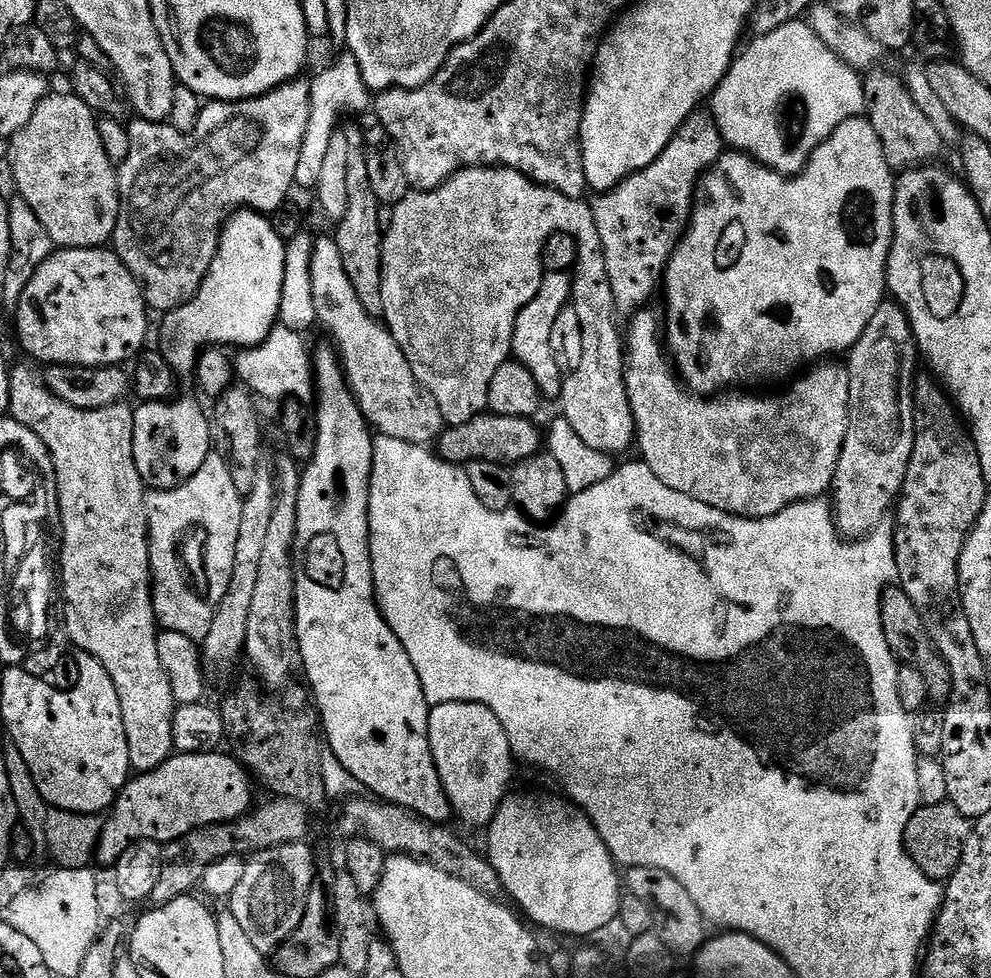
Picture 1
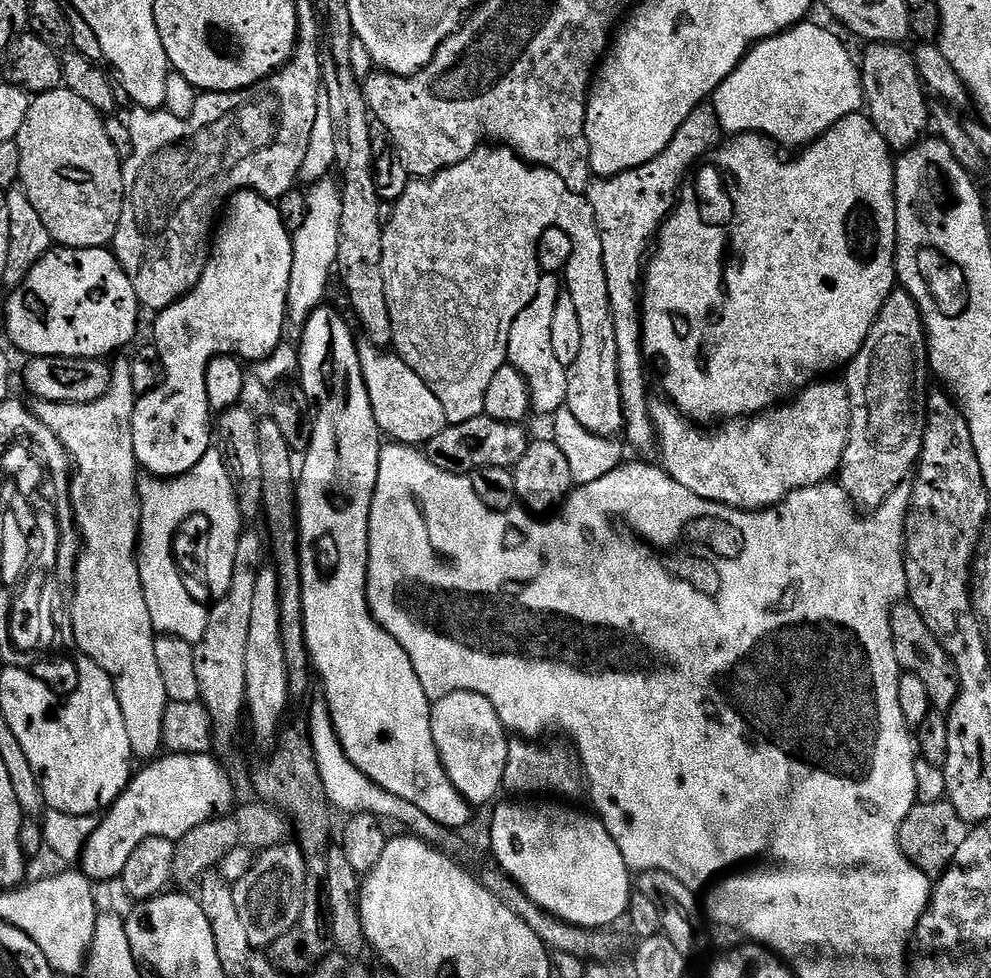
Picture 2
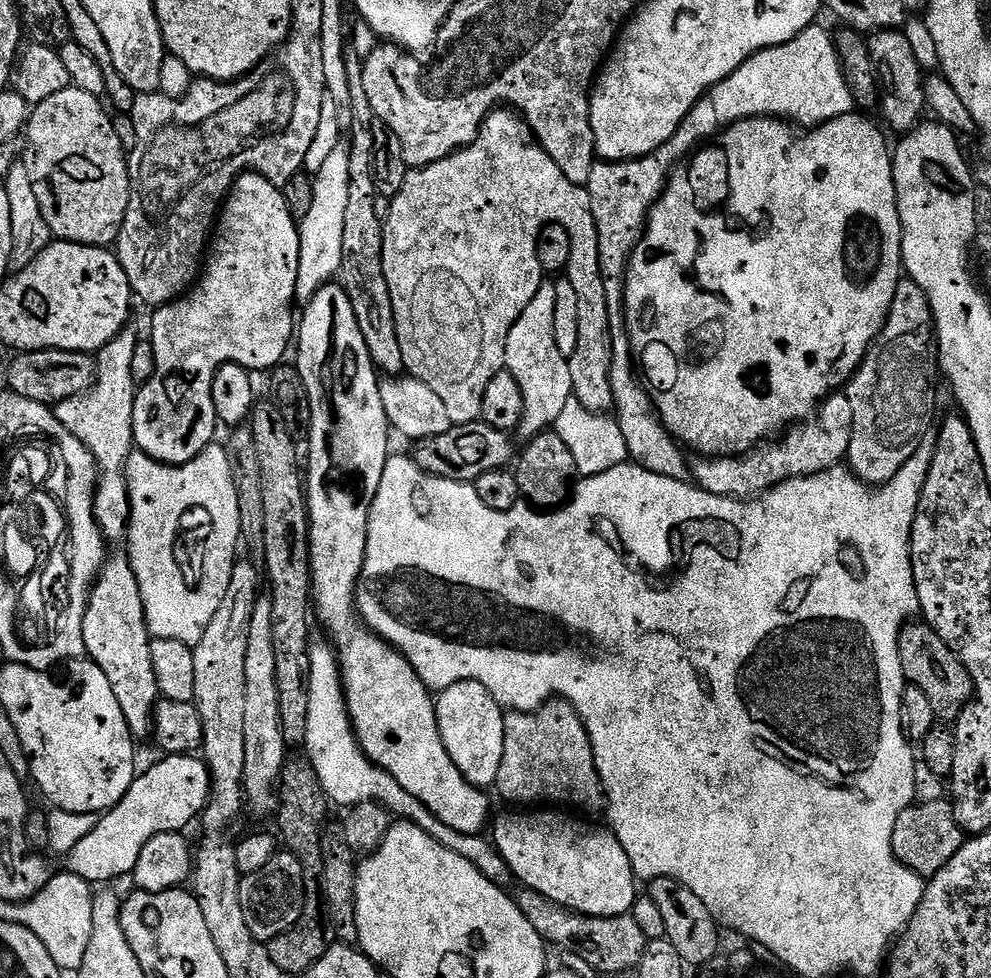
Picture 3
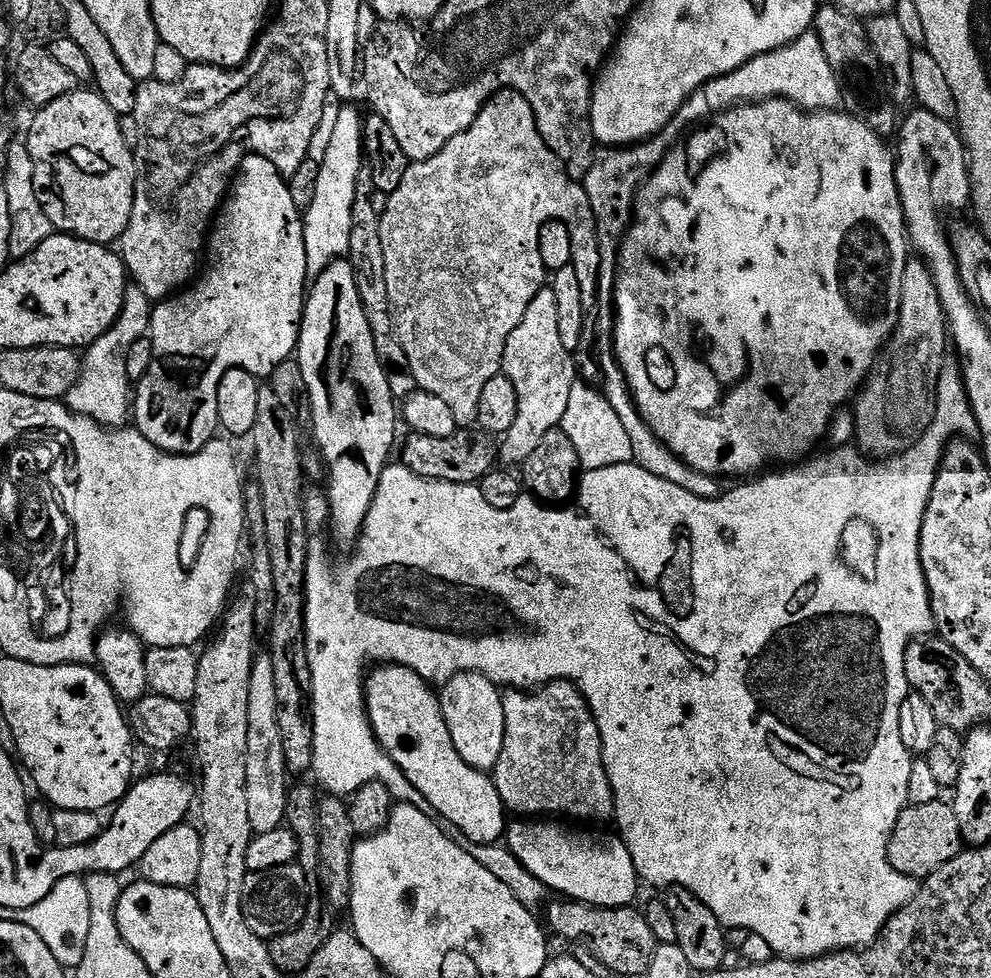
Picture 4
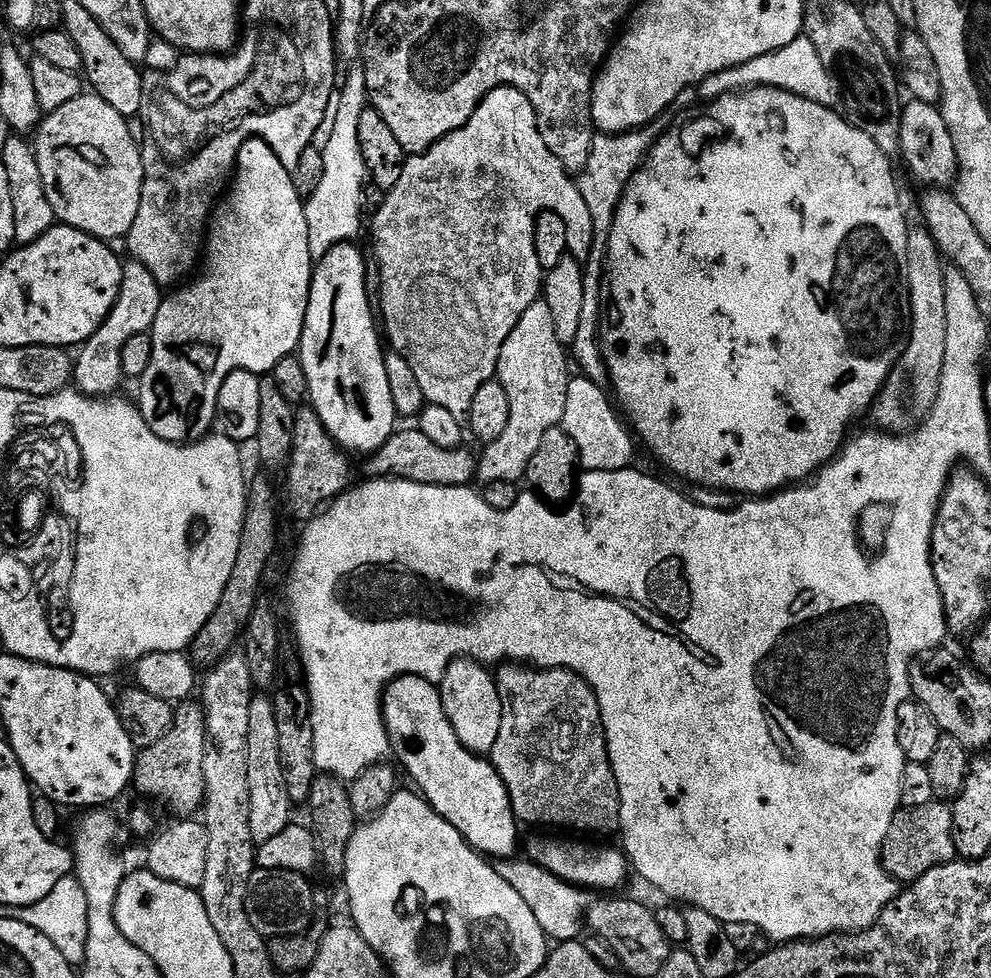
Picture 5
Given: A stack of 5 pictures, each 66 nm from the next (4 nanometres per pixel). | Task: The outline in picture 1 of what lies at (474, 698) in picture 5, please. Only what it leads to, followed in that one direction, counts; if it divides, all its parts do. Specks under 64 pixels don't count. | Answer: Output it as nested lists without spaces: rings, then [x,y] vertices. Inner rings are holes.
[[[446,702],[431,705],[428,714],[428,737],[434,766],[446,790],[452,815],[468,828],[487,829],[498,806],[509,795],[514,757],[502,730],[502,722],[484,704]]]

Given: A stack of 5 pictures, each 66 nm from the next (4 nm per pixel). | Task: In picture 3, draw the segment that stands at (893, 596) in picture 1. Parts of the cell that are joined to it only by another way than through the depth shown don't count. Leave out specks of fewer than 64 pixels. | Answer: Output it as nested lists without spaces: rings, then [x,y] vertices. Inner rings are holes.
[[[909,622],[900,632],[898,654],[905,681],[926,694],[937,721],[959,720],[962,710],[972,700],[972,679],[966,666],[962,666],[962,662],[954,654],[954,650],[950,650],[950,646],[946,646],[946,642],[942,642],[942,638],[938,638],[938,634],[934,634],[934,630],[927,624]]]

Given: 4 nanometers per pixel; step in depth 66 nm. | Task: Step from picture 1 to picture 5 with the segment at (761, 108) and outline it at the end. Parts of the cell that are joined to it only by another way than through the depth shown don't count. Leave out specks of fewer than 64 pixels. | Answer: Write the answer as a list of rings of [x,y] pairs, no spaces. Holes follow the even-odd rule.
[[[801,38],[790,42],[790,46],[782,46],[782,50],[762,54],[745,64],[727,68],[713,78],[703,80],[698,86],[698,92],[711,102],[724,96],[727,92],[738,92],[745,88],[781,88],[790,94],[798,94],[810,102],[836,106],[840,104],[840,87],[836,79],[822,66],[822,58],[818,58],[818,50],[814,50],[814,42]]]

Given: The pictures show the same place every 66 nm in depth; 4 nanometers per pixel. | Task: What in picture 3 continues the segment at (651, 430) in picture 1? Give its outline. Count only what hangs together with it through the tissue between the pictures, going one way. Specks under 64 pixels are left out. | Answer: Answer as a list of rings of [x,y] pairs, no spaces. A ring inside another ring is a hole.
[[[833,394],[820,405],[812,419],[795,425],[775,442],[765,442],[743,456],[697,459],[697,464],[694,464],[694,480],[710,494],[731,500],[756,498],[760,493],[769,492],[787,480],[813,476],[837,467],[847,457],[853,430],[854,413],[850,398],[847,394]]]

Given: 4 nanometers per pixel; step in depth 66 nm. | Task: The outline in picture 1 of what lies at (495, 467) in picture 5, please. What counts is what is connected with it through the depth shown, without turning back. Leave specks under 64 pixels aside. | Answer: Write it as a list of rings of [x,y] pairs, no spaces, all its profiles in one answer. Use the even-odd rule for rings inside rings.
[[[545,272],[542,286],[538,286],[538,294],[526,302],[526,306],[518,314],[518,322],[514,326],[512,339],[512,356],[530,374],[534,374],[534,382],[538,382],[541,397],[559,397],[560,388],[564,384],[565,373],[558,370],[558,362],[554,362],[554,350],[550,350],[550,333],[554,331],[554,322],[562,309],[569,307],[572,299],[572,276],[566,272]]]

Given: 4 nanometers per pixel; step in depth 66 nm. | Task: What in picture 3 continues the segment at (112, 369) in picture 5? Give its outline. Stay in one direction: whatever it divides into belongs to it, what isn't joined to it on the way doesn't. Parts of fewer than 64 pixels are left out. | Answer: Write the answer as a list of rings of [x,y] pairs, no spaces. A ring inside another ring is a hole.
[[[132,326],[125,327],[108,345],[95,353],[96,381],[90,390],[78,394],[74,398],[66,398],[62,403],[55,405],[54,411],[58,422],[74,434],[74,438],[81,440],[96,459],[99,469],[96,481],[96,490],[92,501],[92,512],[96,515],[96,525],[100,527],[105,541],[123,541],[128,534],[128,522],[132,518],[132,504],[128,501],[128,479],[124,476],[124,468],[128,465],[128,456],[134,450],[132,438],[132,423],[134,422],[134,402],[138,386],[134,382],[134,350],[138,343],[136,332]]]

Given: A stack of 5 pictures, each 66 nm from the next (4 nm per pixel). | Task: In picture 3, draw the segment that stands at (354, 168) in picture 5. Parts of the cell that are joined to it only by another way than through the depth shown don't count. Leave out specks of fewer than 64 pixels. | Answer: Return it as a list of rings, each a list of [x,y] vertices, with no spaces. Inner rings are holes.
[[[340,143],[330,153],[330,158],[322,165],[322,170],[314,174],[314,202],[310,205],[310,214],[299,221],[300,230],[300,259],[332,260],[339,262],[344,251],[342,250],[342,230],[346,223],[346,201],[350,195],[350,153],[348,144]]]

